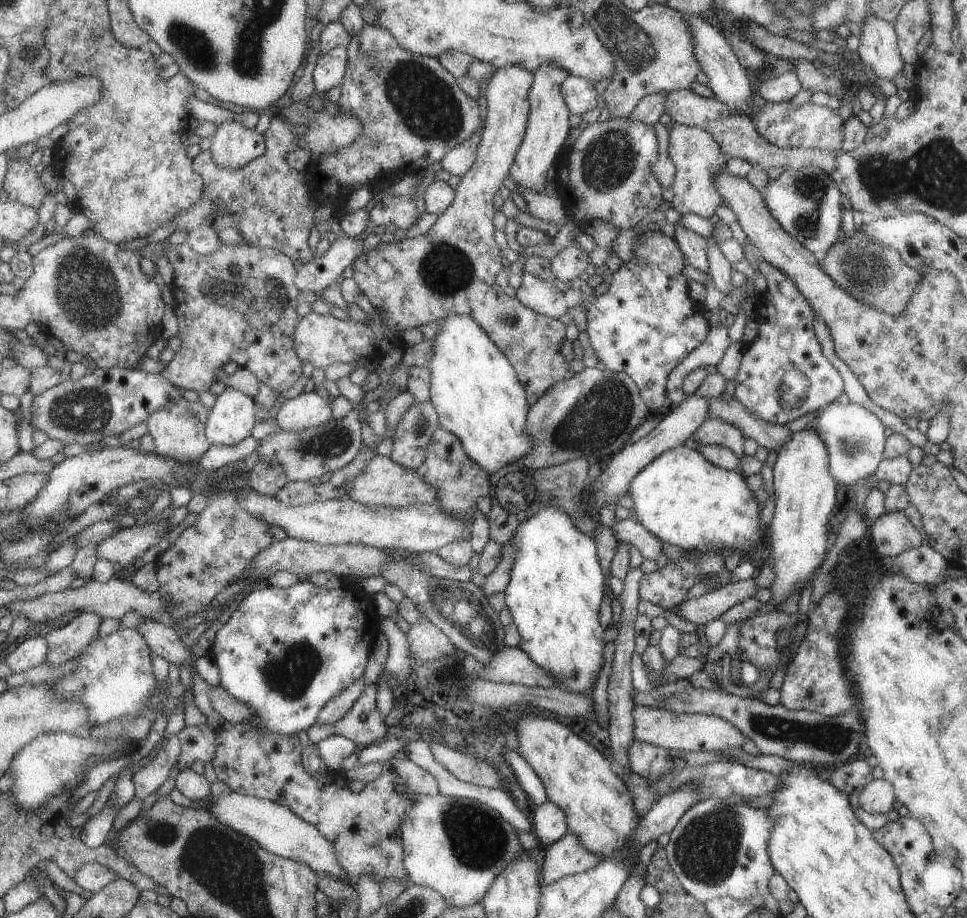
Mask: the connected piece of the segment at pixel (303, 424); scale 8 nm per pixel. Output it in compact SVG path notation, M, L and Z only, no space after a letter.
M310 388L301 394L285 400L274 417L279 430L285 432L301 432L307 428L315 428L329 420L331 406Z

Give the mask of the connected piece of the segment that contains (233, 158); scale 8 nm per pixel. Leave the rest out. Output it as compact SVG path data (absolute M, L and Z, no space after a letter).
M231 120L217 125L210 140L208 151L211 152L213 163L229 171L243 168L265 150L262 135Z

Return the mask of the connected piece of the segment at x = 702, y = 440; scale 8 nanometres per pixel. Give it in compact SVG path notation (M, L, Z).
M707 418L698 428L691 434L693 442L698 446L720 445L729 448L737 459L743 456L743 434L733 424L723 422L719 418Z

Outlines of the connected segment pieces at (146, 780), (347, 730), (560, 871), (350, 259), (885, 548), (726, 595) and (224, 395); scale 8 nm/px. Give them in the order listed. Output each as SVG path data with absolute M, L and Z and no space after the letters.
M170 736L149 764L133 772L134 797L143 800L155 792L168 778L169 771L176 765L178 757L180 743L175 736Z
M367 684L365 688L363 688L363 692L351 708L349 708L349 712L343 718L339 718L335 724L331 724L331 726L319 726L315 723L306 730L307 737L309 740L313 742L315 746L317 742L324 740L327 736L330 735L338 735L351 740L358 749L368 746L373 742L379 741L386 737L387 726L383 723L384 718L379 716L379 712L375 710L375 698L376 698L376 686L375 684Z
M566 833L540 850L541 880L545 885L568 875L594 868L602 859L581 846L577 836Z
M343 235L330 244L321 256L299 265L296 286L301 292L318 291L327 287L347 267L352 267L357 254L362 252L361 240Z
M903 511L881 514L877 520L869 523L871 526L871 541L876 556L897 556L905 550L911 550L924 544L921 531L907 520Z
M754 577L746 580L731 580L701 596L687 599L679 606L673 606L669 611L695 626L706 626L734 604L752 598L755 590L757 586Z
M225 387L208 411L204 431L207 442L210 446L237 446L250 436L253 420L253 400Z

